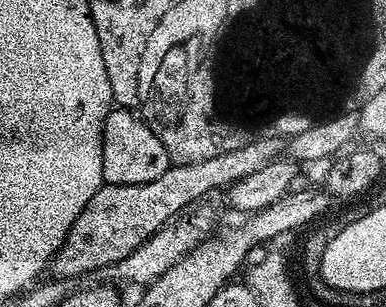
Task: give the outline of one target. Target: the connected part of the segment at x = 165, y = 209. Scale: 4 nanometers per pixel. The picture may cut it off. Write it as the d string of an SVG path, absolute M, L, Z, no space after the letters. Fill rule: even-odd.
M286 138L257 139L249 142L245 147L227 151L224 155L215 155L199 163L172 164L160 178L153 179L150 183L103 184L97 193L93 195L93 198L89 199L85 207L82 208L81 214L74 221L69 235L66 236L65 243L54 255L49 266L50 272L55 272L52 274L56 280L72 281L71 279L75 277L97 269L100 269L100 271L106 270L133 253L143 242L147 241L147 238L166 226L173 219L171 217L211 192L214 188L229 187L237 179L245 178L245 176L263 169L269 163L279 160L287 152L288 142Z

